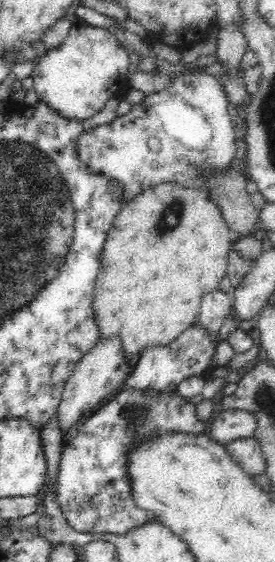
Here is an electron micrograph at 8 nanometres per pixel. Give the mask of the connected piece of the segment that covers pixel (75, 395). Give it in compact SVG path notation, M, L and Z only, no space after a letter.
M100 337L95 346L79 360L71 376L67 379L57 408L58 424L62 434L72 426L78 426L87 416L124 387L131 371L130 363L123 353L119 337Z

